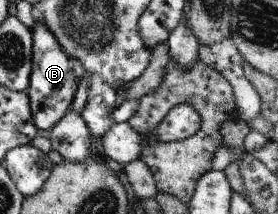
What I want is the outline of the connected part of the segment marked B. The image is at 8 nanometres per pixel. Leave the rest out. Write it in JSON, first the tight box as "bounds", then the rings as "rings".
{"bounds":[27,16,85,134],"rings":[[[39,16],[34,17],[33,29],[33,73],[27,93],[32,103],[34,122],[42,134],[49,130],[71,110],[72,100],[78,89],[82,76],[85,75],[84,65],[70,57],[62,45],[56,41],[52,31],[44,25]]]}

